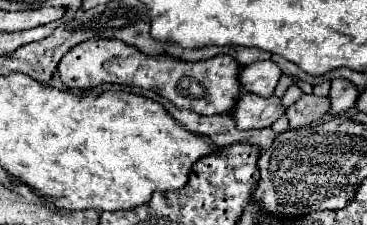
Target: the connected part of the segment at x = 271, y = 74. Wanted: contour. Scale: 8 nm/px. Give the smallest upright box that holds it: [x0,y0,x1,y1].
[239,61,281,97]

